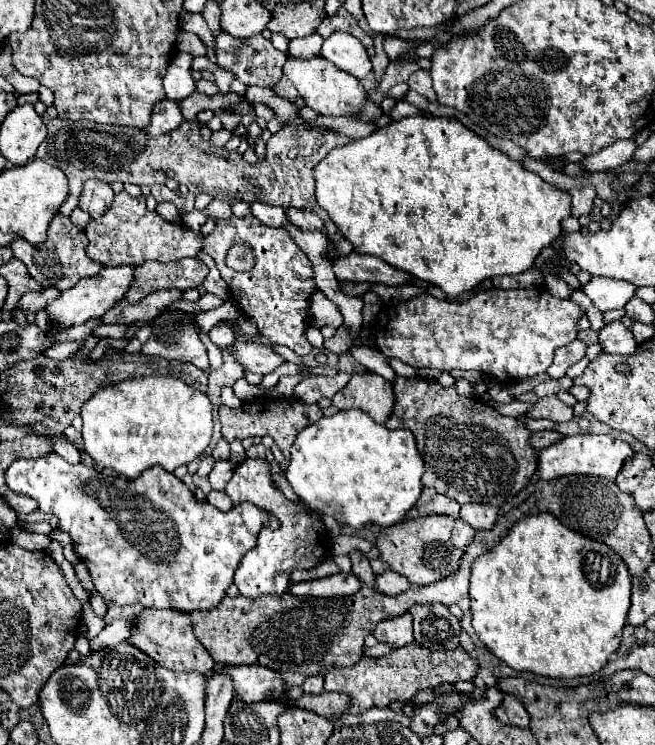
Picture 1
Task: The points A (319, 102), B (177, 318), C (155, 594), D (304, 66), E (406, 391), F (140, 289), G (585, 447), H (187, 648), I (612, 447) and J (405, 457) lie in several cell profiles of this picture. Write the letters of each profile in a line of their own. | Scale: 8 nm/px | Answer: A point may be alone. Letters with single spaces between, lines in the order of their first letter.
A D
B
C
E
F
G I
H
J

